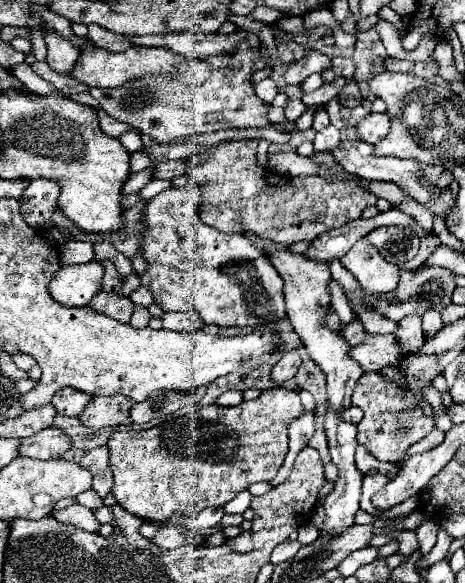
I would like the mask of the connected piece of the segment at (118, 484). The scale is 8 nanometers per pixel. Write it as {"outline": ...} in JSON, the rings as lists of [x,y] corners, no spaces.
{"outline":[[[272,387],[264,389],[258,399],[236,407],[208,405],[198,415],[190,413],[168,423],[164,423],[168,416],[154,419],[143,424],[146,431],[114,426],[118,429],[108,439],[114,475],[112,495],[124,511],[158,523],[196,517],[208,507],[222,507],[252,483],[270,481],[278,473],[288,453],[286,427],[302,411],[296,391]]]}

